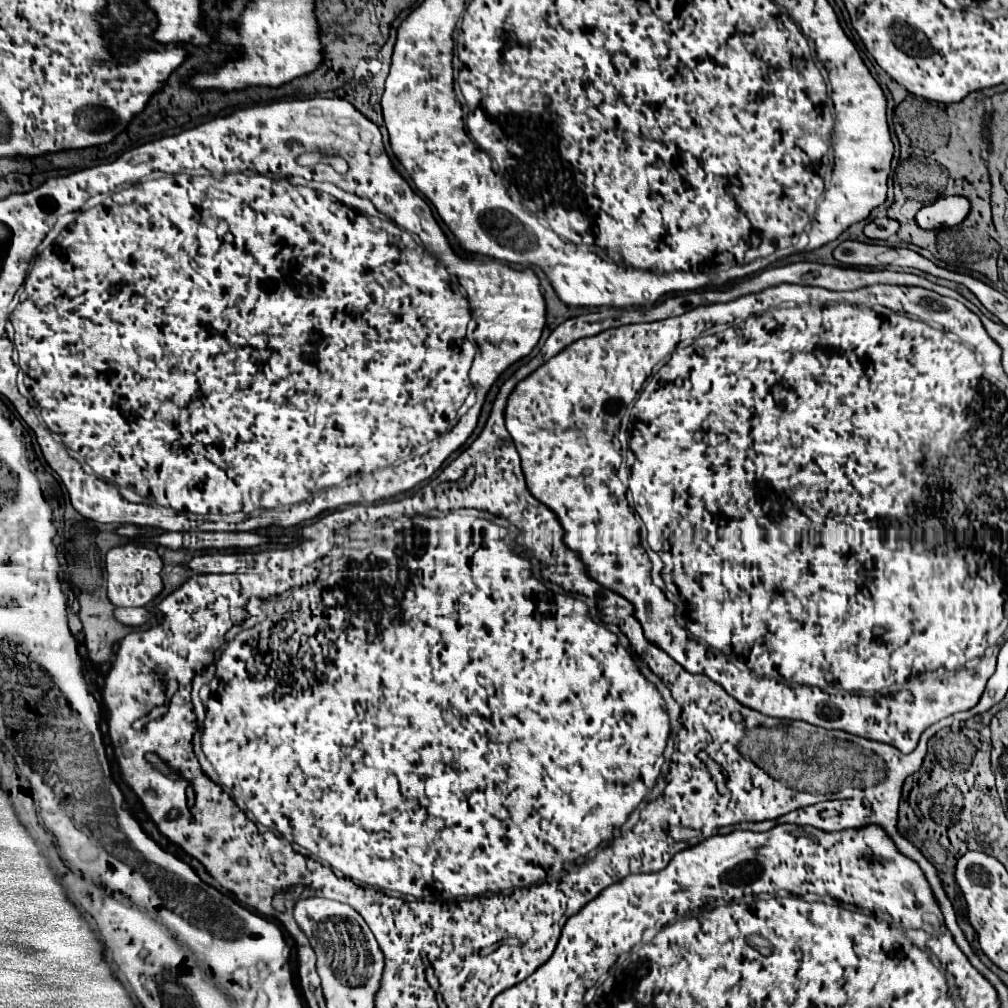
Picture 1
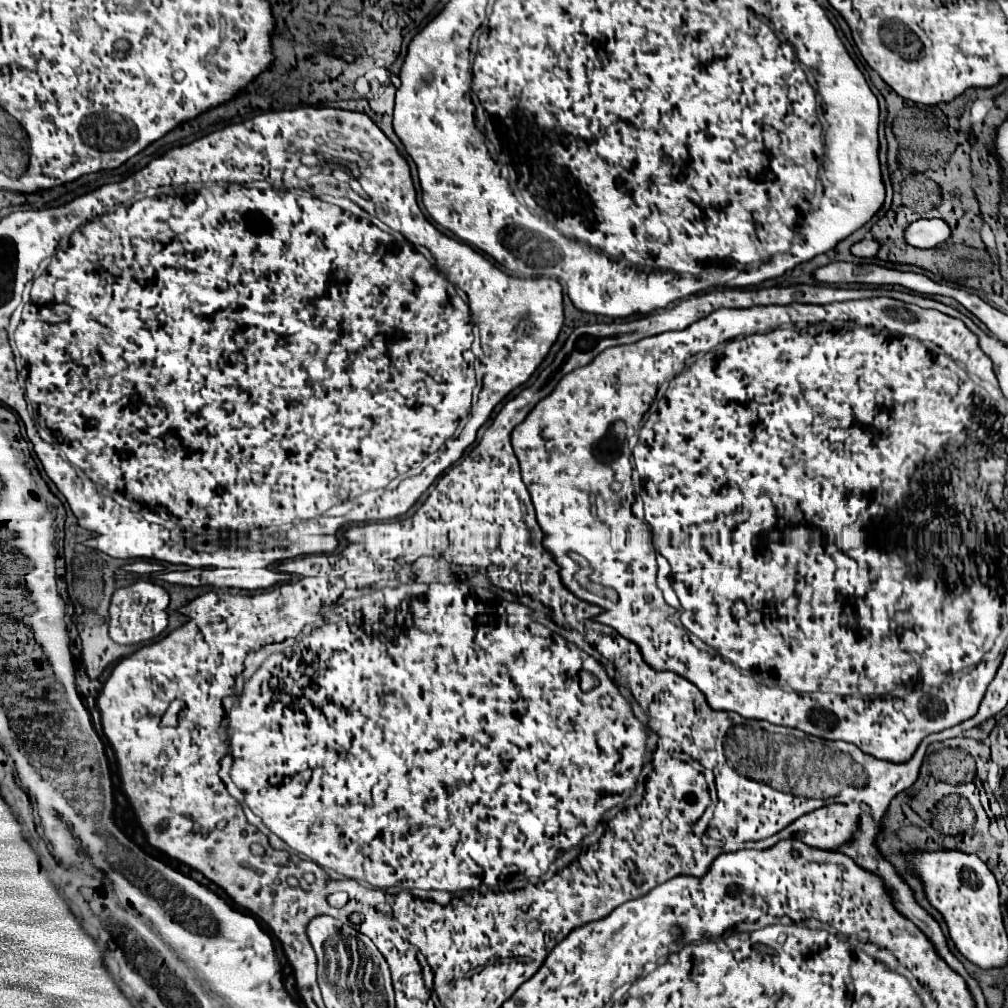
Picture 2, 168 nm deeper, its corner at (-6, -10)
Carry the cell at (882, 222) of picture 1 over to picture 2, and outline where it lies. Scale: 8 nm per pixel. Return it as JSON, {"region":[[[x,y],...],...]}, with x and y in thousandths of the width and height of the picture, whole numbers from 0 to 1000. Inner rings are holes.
{"region":[[[855,237],[843,245],[843,251],[849,255],[867,255],[867,251],[871,251],[871,243],[863,237]]]}

